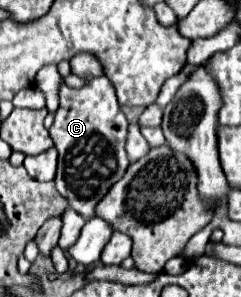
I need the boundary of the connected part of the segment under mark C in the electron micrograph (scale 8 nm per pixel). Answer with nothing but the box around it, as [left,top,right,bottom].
[50,76,130,218]

